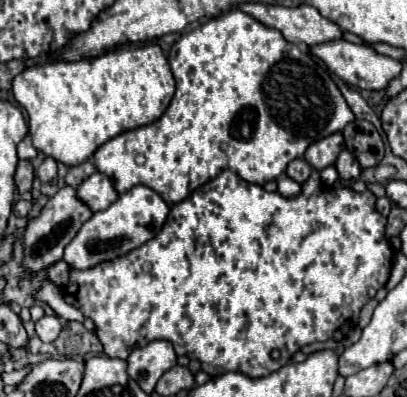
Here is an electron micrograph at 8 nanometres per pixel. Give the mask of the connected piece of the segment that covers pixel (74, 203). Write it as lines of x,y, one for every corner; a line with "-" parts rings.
72,186
60,188
48,204
42,208
42,212
28,220
26,232
24,232
24,266
30,272
36,272
40,268
48,268
54,262
62,260
62,252
68,246
68,242
76,236
80,226
92,216
94,212
76,196
76,190

